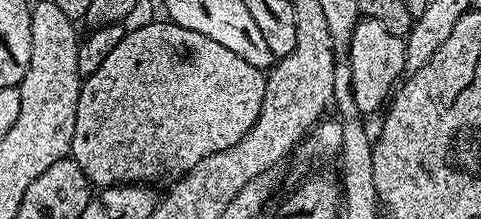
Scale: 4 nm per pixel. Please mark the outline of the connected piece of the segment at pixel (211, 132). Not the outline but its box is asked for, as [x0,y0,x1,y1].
[69,20,266,188]

